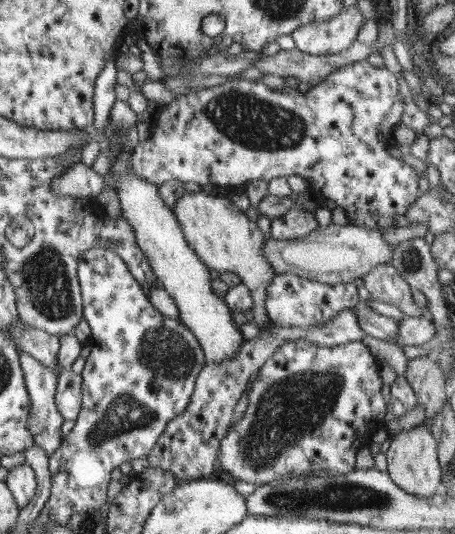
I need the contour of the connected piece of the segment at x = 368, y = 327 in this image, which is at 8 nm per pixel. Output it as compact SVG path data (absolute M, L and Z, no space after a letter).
M362 303L354 307L354 314L357 318L357 325L366 336L396 344L398 322L392 318L386 318L385 315L377 314Z

